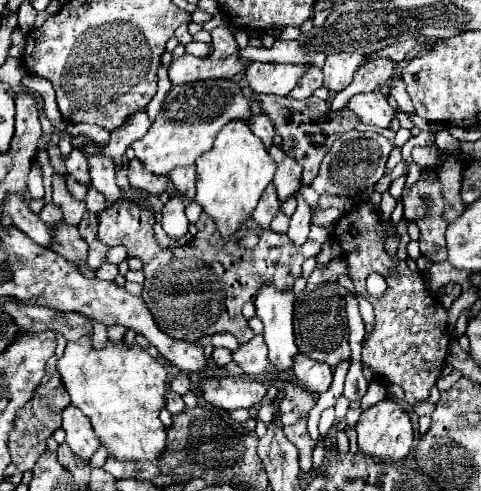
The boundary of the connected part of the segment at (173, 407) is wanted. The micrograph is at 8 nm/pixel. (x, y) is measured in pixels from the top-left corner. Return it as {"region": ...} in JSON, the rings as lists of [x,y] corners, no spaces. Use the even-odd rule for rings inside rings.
{"region":[[[168,390],[168,392],[166,392],[166,408],[168,408],[172,414],[180,414],[180,412],[184,410],[184,402],[182,402],[182,398],[180,398],[176,392]]]}

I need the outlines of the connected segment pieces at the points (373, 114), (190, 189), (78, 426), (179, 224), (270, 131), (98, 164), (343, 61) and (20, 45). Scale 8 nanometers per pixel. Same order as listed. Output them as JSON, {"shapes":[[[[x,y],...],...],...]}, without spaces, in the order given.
{"shapes":[[[[368,92],[368,94],[356,94],[348,108],[364,122],[372,124],[376,128],[390,128],[392,120],[396,116],[394,108],[386,102],[386,96],[380,92]]],[[[180,166],[178,170],[172,170],[170,182],[174,184],[174,188],[180,196],[186,196],[190,202],[194,200],[194,196],[196,196],[196,186],[194,186],[196,170],[194,170],[194,166]]],[[[68,406],[62,412],[62,428],[66,432],[66,444],[70,446],[70,450],[84,460],[90,460],[90,456],[98,450],[100,440],[96,436],[96,432],[92,430],[88,418],[84,418],[84,414],[80,412],[80,408],[76,406]]],[[[170,196],[162,208],[162,228],[170,238],[182,238],[188,234],[188,218],[184,214],[184,202],[180,196]]],[[[266,114],[250,118],[250,124],[252,124],[252,130],[262,138],[266,150],[270,150],[272,146],[278,146],[282,150],[282,138],[276,134],[276,130],[274,130],[274,126]]],[[[90,156],[88,158],[88,170],[90,170],[90,178],[92,178],[92,186],[102,192],[110,202],[116,202],[120,196],[120,188],[116,186],[114,180],[114,162],[110,158],[104,156]]],[[[358,52],[356,54],[330,54],[322,68],[324,88],[328,88],[330,92],[344,90],[352,82],[352,76],[358,70],[362,58],[364,56]]],[[[17,27],[12,32],[12,46],[9,50],[9,56],[21,59],[24,54],[26,35]]]]}

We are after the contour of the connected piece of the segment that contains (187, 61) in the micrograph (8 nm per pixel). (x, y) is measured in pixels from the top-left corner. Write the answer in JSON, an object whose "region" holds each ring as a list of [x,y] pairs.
{"region":[[[230,26],[214,28],[212,44],[214,44],[214,52],[206,58],[196,58],[190,54],[174,58],[168,68],[170,82],[172,84],[188,84],[188,82],[196,82],[196,80],[234,78],[236,74],[246,70],[246,66],[240,68],[240,62],[236,62],[238,44],[232,36]]]}

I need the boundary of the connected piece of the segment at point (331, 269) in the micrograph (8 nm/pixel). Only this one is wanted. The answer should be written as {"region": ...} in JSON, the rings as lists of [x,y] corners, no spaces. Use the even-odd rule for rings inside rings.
{"region":[[[342,256],[330,260],[328,264],[318,264],[310,274],[306,288],[296,296],[294,304],[294,334],[298,350],[318,362],[330,364],[332,368],[344,360],[350,360],[348,318],[344,310],[348,290],[338,284],[340,276],[348,276],[346,268],[348,266]]]}

